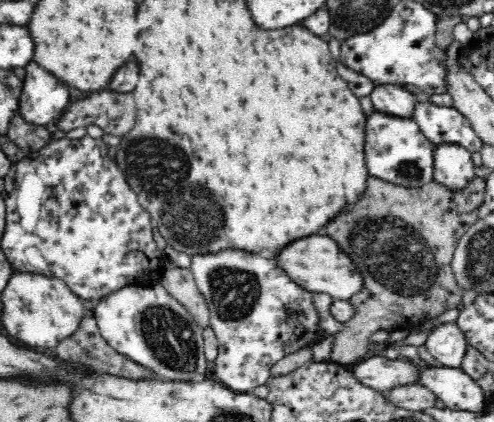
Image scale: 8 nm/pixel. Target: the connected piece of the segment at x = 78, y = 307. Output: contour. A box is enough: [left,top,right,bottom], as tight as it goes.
[1,271,84,349]

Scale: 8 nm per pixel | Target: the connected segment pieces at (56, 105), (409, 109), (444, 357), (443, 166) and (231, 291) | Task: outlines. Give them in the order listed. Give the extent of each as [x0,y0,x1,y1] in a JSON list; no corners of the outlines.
[[19,61,70,125],[370,85,420,119],[425,323,469,367],[435,144,477,193],[191,252,327,393]]

